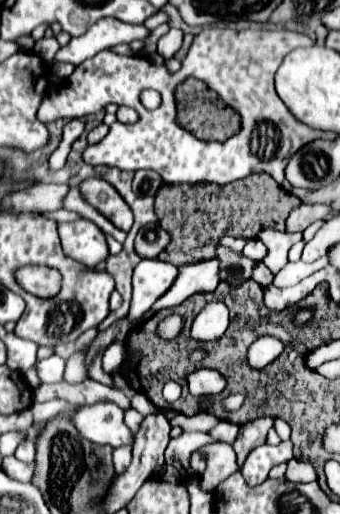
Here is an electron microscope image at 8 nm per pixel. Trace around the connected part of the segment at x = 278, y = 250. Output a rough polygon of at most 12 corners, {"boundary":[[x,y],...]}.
{"boundary":[[263,230],[257,236],[267,246],[263,260],[273,274],[287,264],[289,248],[301,232]]}

